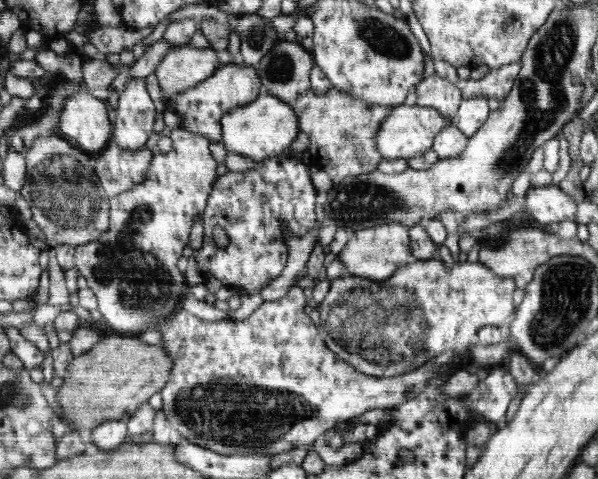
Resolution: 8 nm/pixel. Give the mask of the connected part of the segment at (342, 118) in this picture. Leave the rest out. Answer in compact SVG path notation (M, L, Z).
M334 86L323 94L306 92L288 104L298 114L300 131L306 133L310 139L305 159L310 165L326 171L334 184L339 184L348 176L372 173L383 161L383 156L373 144L378 137L380 125L390 115L393 106L368 104L364 100L352 98L348 92Z

